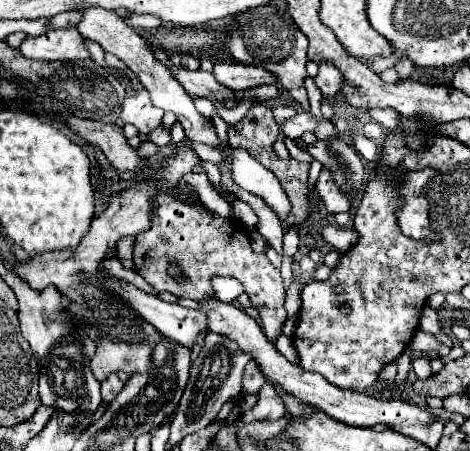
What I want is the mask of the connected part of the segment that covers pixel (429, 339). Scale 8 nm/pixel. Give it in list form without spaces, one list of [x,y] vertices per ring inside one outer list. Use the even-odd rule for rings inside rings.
[[[418,330],[418,332],[416,331],[414,334],[414,337],[410,343],[410,349],[413,352],[421,353],[430,353],[435,350],[440,356],[449,355],[451,350],[450,347],[439,344],[433,335],[422,330]]]

